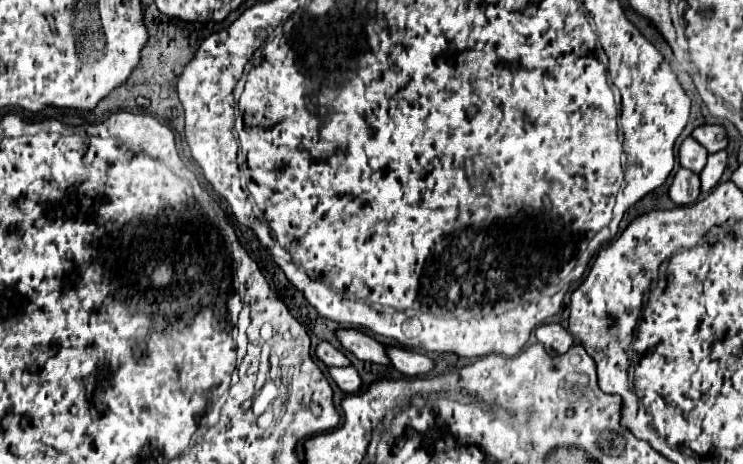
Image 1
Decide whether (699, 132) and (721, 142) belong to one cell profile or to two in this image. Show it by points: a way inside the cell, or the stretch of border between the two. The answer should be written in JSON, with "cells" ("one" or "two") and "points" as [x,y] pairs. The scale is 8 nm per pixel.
{"cells":"one","points":[[713,146]]}

